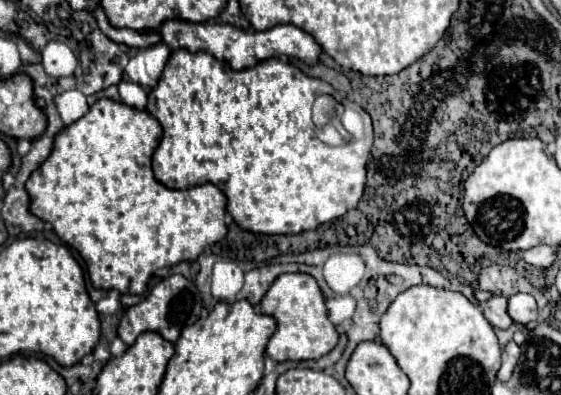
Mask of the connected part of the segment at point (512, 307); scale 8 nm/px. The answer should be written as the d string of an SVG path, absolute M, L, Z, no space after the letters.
M516 293L508 299L508 315L518 325L528 325L538 319L536 299L528 293Z

